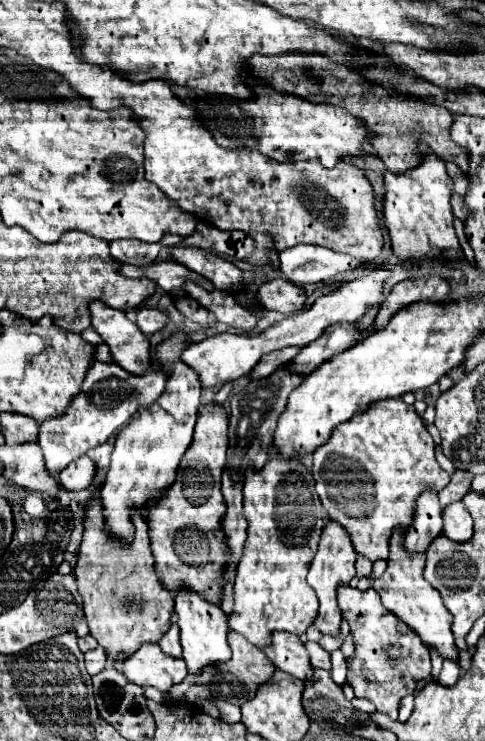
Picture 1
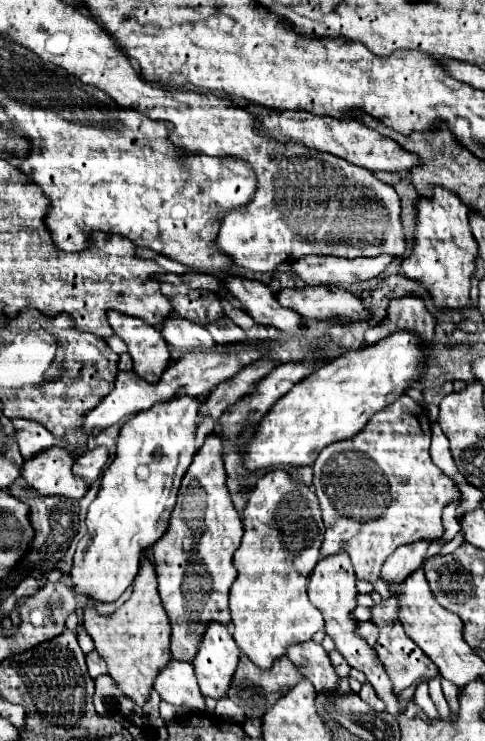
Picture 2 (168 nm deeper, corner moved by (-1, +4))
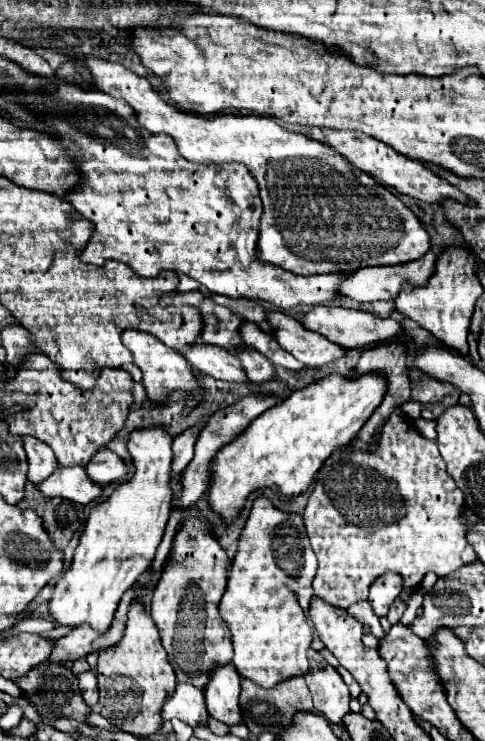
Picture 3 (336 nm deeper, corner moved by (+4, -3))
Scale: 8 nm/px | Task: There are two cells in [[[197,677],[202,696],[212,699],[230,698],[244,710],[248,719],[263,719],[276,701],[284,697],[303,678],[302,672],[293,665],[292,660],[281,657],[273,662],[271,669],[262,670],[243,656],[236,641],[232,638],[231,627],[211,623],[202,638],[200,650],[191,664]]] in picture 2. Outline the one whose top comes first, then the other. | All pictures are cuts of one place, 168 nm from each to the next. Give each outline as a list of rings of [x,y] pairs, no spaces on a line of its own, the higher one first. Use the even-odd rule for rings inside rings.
[[[211,623],[202,638],[200,650],[191,664],[202,696],[227,698],[240,657],[231,627]]]
[[[241,656],[227,698],[239,705],[248,719],[263,719],[276,701],[284,697],[285,693],[288,693],[295,685],[298,685],[302,678],[302,672],[293,665],[292,660],[287,656],[273,662],[272,668],[267,670],[262,670],[254,665],[248,657]]]

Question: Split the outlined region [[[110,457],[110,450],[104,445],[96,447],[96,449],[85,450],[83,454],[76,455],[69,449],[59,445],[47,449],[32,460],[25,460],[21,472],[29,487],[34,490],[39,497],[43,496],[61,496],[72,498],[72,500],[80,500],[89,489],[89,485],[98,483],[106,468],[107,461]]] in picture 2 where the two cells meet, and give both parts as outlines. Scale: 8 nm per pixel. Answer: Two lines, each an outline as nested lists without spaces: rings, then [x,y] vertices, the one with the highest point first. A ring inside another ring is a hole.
[[[59,445],[47,449],[32,460],[25,460],[21,472],[29,487],[39,497],[61,496],[80,500],[89,489],[84,478],[74,474],[77,455]]]
[[[104,445],[96,449],[85,450],[83,454],[77,455],[76,464],[73,465],[73,471],[78,477],[84,478],[89,484],[98,483],[106,468],[110,457],[110,450]]]

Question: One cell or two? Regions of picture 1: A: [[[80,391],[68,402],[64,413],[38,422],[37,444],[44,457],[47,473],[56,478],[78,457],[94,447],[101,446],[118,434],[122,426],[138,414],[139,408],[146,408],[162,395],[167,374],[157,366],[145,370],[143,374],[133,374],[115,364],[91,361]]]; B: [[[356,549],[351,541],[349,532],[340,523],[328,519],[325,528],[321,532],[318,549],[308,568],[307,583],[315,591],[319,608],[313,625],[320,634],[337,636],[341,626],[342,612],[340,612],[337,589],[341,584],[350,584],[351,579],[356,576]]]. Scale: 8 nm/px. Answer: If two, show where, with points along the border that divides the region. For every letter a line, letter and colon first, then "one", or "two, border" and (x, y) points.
A: one
B: one

